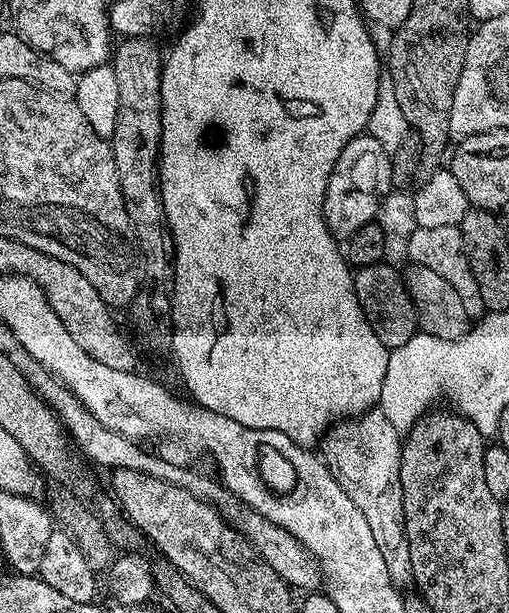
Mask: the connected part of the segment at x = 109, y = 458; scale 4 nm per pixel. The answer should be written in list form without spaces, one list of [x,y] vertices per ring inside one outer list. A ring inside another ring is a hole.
[[[49,373],[41,374],[37,382],[35,381],[35,388],[43,400],[56,412],[70,439],[72,436],[89,459],[101,466],[109,467],[109,470],[141,471],[143,474],[172,482],[193,492],[193,496],[197,496],[203,502],[208,502],[215,507],[251,543],[253,549],[263,555],[266,562],[273,568],[273,572],[277,572],[277,576],[281,576],[287,581],[288,586],[296,591],[315,592],[324,585],[323,569],[319,566],[319,561],[292,534],[285,532],[285,528],[273,524],[273,520],[261,516],[261,512],[252,510],[236,494],[230,494],[216,475],[202,474],[193,466],[178,466],[177,463],[170,462],[167,458],[158,458],[155,454],[143,454],[138,447],[140,445],[134,439],[123,438],[111,429],[105,428],[81,405],[71,390],[63,383],[56,381]]]

